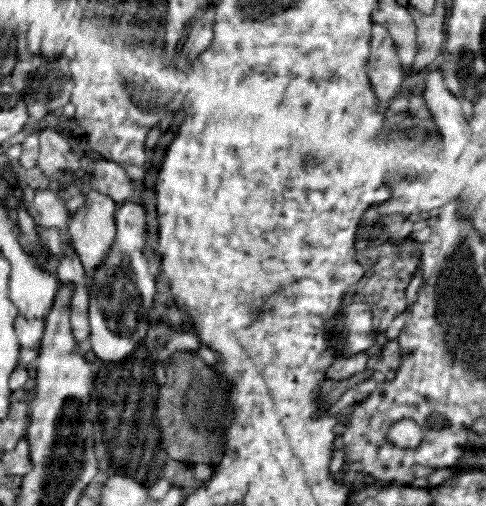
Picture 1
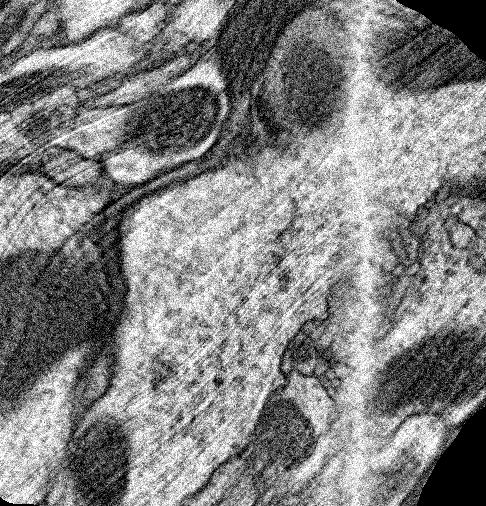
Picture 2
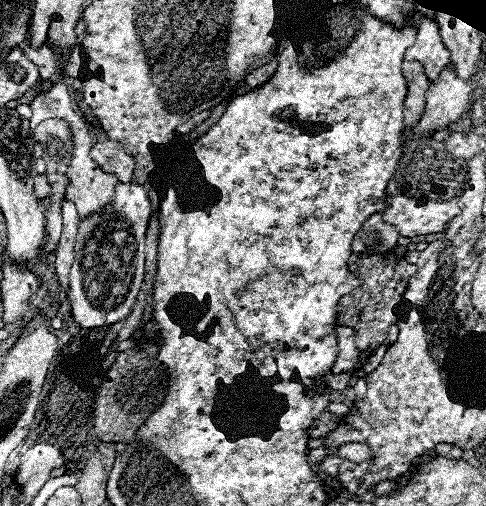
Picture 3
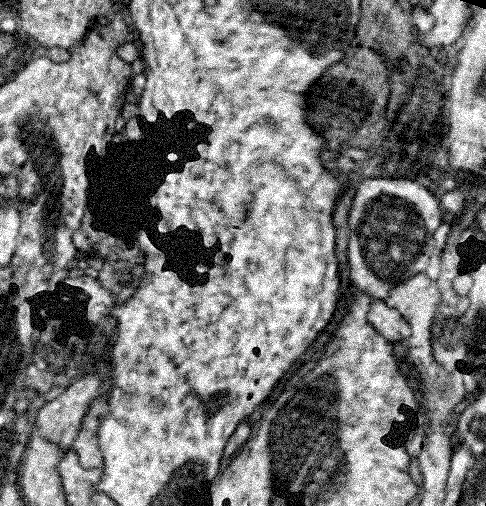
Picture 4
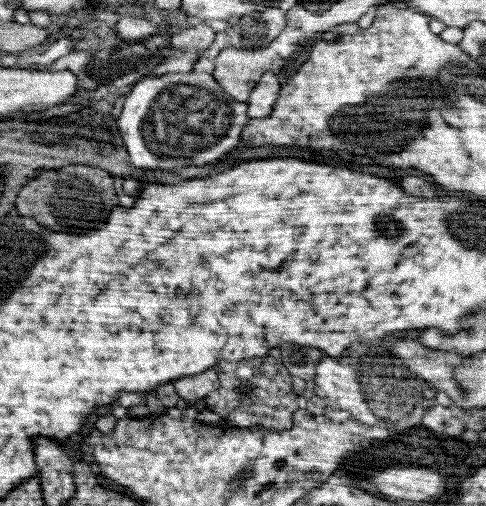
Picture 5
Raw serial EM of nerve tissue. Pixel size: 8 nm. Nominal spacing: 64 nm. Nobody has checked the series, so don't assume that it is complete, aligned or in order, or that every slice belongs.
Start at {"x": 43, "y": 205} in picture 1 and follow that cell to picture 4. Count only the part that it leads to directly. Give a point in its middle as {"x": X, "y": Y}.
{"x": 461, "y": 283}

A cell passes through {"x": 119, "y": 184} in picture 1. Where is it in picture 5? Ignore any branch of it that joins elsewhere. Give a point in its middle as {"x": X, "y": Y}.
{"x": 262, "y": 99}

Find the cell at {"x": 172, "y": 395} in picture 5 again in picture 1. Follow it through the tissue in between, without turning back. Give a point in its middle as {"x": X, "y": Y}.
{"x": 345, "y": 366}

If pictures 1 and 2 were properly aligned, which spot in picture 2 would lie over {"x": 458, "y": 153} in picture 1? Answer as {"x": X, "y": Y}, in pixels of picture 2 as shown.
{"x": 322, "y": 458}

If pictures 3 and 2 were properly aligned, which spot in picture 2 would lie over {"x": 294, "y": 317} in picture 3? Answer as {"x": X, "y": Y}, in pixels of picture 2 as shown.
{"x": 320, "y": 259}

